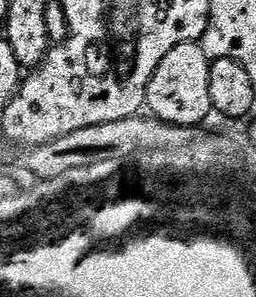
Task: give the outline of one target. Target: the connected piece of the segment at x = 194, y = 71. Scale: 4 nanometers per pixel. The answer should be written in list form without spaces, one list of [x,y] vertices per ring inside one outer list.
[[[200,42],[179,44],[163,56],[159,68],[155,68],[155,76],[151,76],[151,84],[147,84],[145,106],[148,113],[172,126],[200,127],[201,122],[214,113],[211,104],[211,59],[205,54]]]

